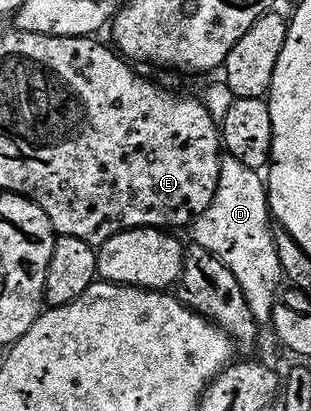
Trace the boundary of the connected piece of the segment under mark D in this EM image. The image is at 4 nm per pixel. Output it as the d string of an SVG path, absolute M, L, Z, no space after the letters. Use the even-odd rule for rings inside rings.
M223 156L214 198L198 223L198 233L214 252L211 254L223 261L228 271L232 271L236 283L240 283L250 316L258 323L273 322L274 302L280 293L278 280L283 280L284 274L278 248L274 246L270 195L263 174L252 167L244 167L240 159Z

